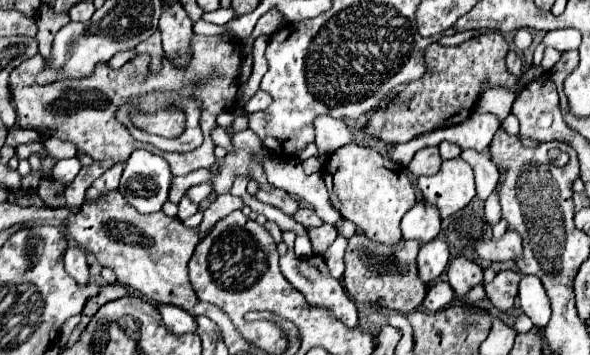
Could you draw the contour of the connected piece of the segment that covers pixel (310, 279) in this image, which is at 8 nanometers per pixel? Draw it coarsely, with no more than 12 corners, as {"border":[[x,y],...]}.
{"border":[[292,232],[280,258],[284,278],[310,306],[330,310],[348,328],[358,326],[356,304],[322,256],[298,258]]}

